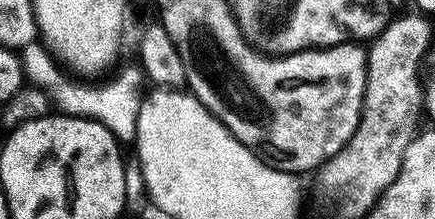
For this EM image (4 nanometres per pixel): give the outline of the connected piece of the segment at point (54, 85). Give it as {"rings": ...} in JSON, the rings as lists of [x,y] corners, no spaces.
{"rings":[[[40,42],[24,47],[22,63],[25,77],[33,85],[46,91],[61,113],[69,116],[87,116],[89,120],[105,124],[114,133],[117,140],[121,142],[135,141],[142,99],[142,91],[140,92],[142,72],[135,63],[126,65],[117,76],[112,76],[109,80],[102,81],[101,84],[91,84],[88,81],[91,79],[73,74]]]}

